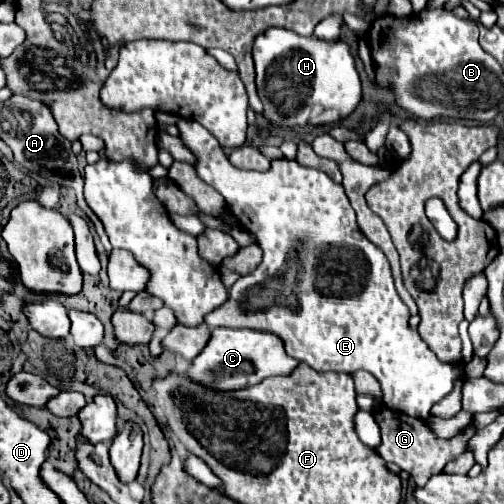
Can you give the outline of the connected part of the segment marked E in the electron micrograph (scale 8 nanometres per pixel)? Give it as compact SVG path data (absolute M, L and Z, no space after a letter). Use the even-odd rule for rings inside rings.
M181 118L181 120L177 122L177 128L179 128L179 138L181 138L181 142L183 142L183 144L191 150L191 154L197 158L197 162L193 164L197 176L199 176L205 184L213 186L213 188L225 198L225 204L227 204L229 212L233 214L233 218L237 220L237 224L239 224L243 230L247 230L249 234L253 234L255 240L257 240L257 244L263 248L263 262L257 266L257 270L251 272L251 274L247 274L247 276L243 276L243 278L239 278L239 280L233 284L233 288L229 290L229 300L227 300L225 304L221 304L217 310L213 310L211 314L207 314L207 316L205 316L205 324L207 324L209 328L227 326L227 328L255 328L255 330L275 332L275 336L279 336L279 338L283 340L287 354L289 354L291 358L299 360L299 362L309 364L315 372L329 372L329 370L335 370L335 372L353 374L353 372L357 372L357 370L367 370L367 372L371 372L371 374L379 380L381 390L383 390L382 401L387 408L395 408L397 412L403 412L403 414L407 414L407 416L415 416L415 418L419 418L419 420L427 420L431 406L433 406L435 402L439 402L443 396L447 396L447 394L453 390L455 374L457 374L457 378L461 378L461 376L465 376L465 372L463 372L461 366L457 366L457 370L455 370L455 364L443 364L443 362L439 362L437 356L435 356L435 354L427 348L427 344L421 340L421 336L419 336L415 330L409 328L409 324L407 324L407 320L409 320L409 310L407 310L407 306L401 302L401 298L399 298L399 294L397 294L397 290L395 290L395 286L393 286L389 262L387 262L385 254L383 254L375 244L371 244L371 242L363 236L363 232L359 230L359 226L357 226L357 222L355 222L355 212L353 212L353 208L351 208L351 204L349 204L349 200L347 200L347 196L345 196L343 186L341 186L341 184L335 184L323 170L305 168L305 166L301 166L301 164L297 164L297 162L293 162L293 160L273 160L269 172L237 170L237 168L233 168L233 164L229 162L229 158L225 156L225 152L223 152L221 146L217 144L217 140L215 140L203 126L199 126L195 120L185 120L185 118ZM287 264L289 264L289 292L287 292L285 278L283 278L285 266L287 266Z

